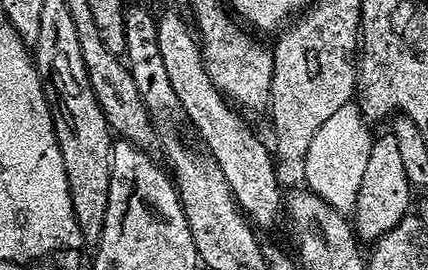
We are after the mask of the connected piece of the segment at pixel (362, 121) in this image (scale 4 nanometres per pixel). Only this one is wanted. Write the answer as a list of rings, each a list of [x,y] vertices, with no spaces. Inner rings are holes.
[[[350,101],[332,117],[327,117],[327,121],[323,121],[323,126],[317,130],[315,137],[311,137],[311,149],[307,149],[303,160],[304,186],[342,213],[352,212],[359,193],[359,184],[363,182],[367,157],[371,157],[375,135],[374,132],[369,132],[368,126],[370,124],[361,114],[360,106]]]

